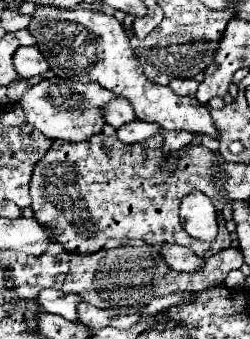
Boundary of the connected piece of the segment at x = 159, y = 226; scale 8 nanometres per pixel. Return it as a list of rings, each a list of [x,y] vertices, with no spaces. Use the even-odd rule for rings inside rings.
[[[162,134],[152,136],[148,142],[128,146],[112,140],[114,138],[104,140],[104,136],[96,136],[88,142],[54,140],[50,152],[34,166],[30,180],[34,218],[54,228],[56,240],[64,244],[66,252],[90,254],[100,250],[108,238],[144,238],[144,242],[154,246],[166,240],[170,244],[188,246],[202,258],[230,246],[230,234],[224,222],[218,222],[218,236],[204,244],[194,242],[178,220],[180,202],[192,190],[204,192],[214,202],[218,214],[226,206],[226,200],[212,184],[214,154],[208,148],[192,146],[182,158],[174,158],[174,154],[164,156],[160,152]],[[104,142],[110,148],[110,156],[102,150]]]

